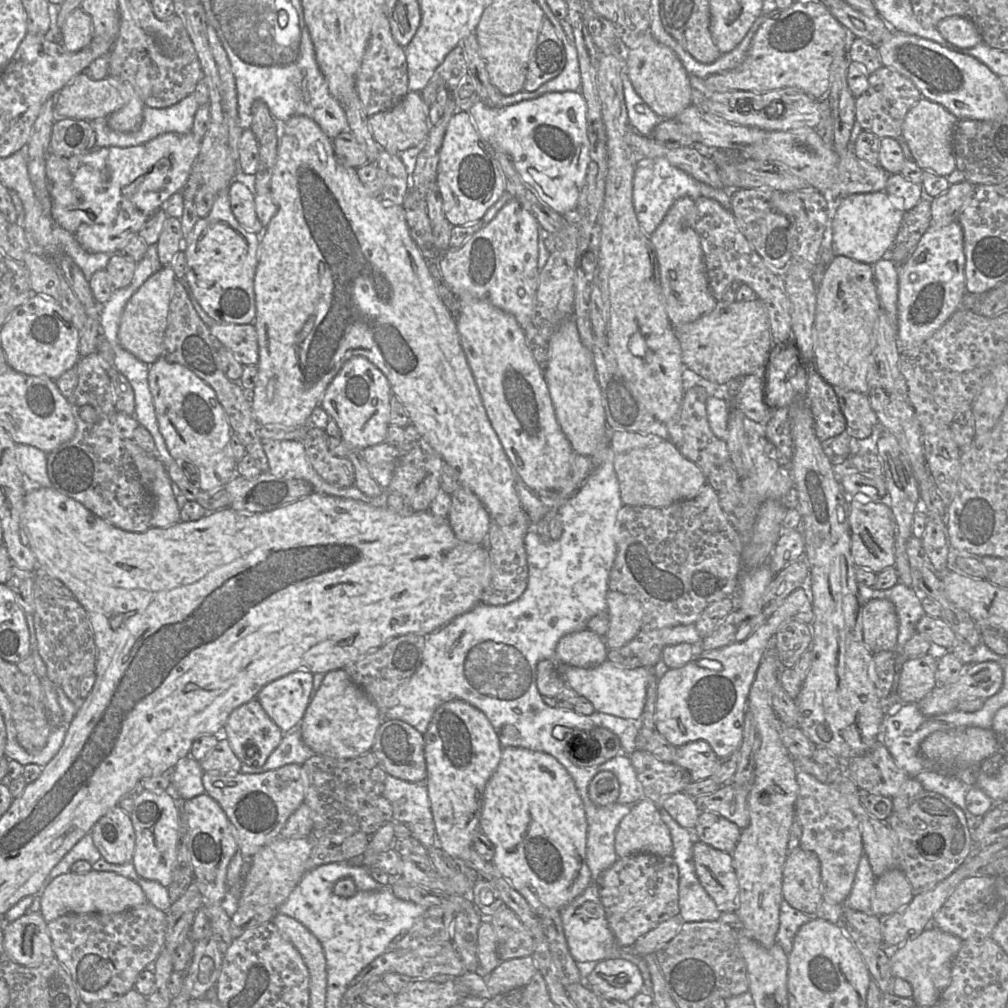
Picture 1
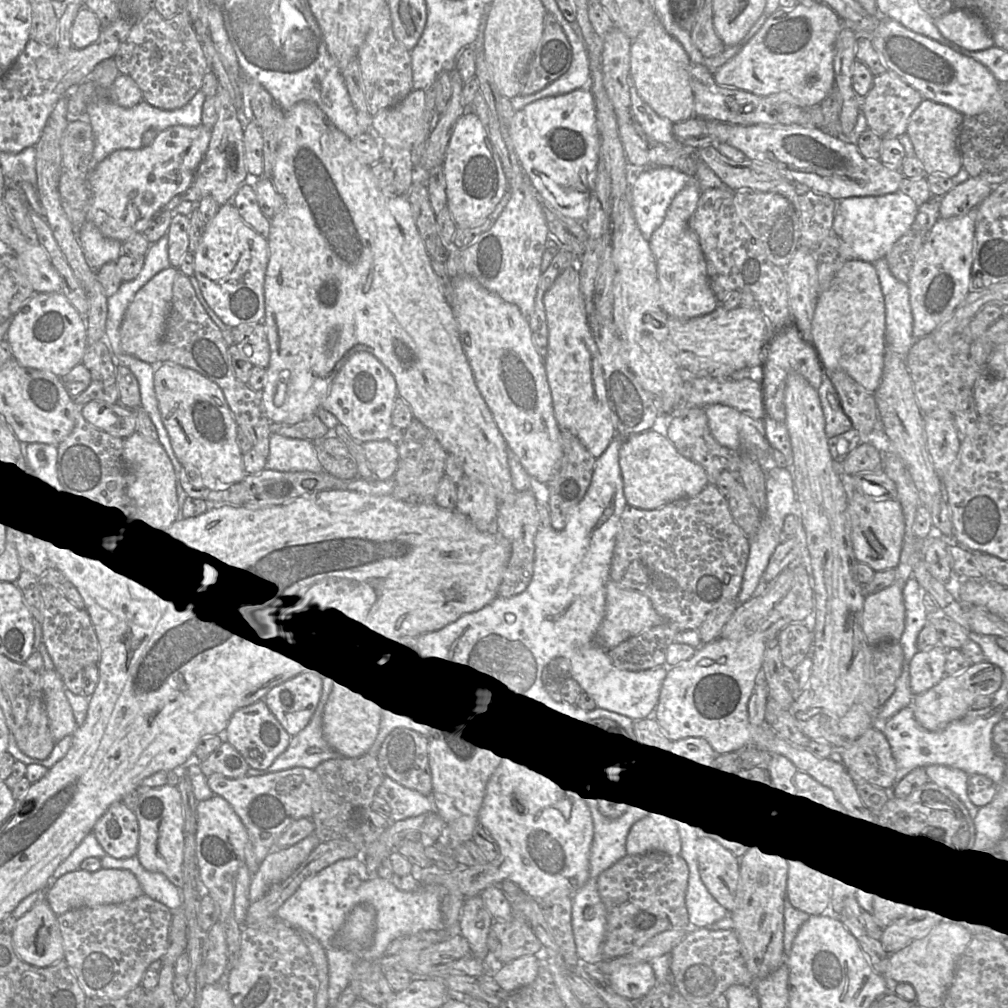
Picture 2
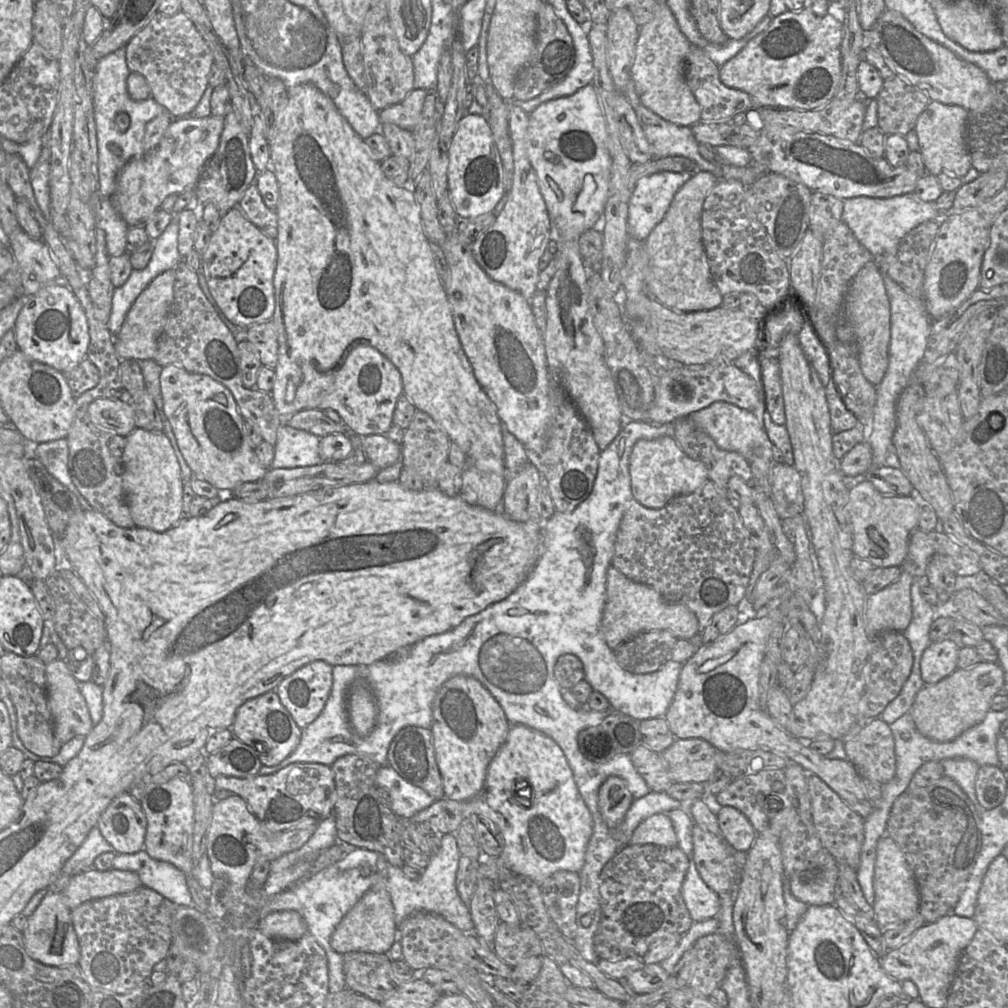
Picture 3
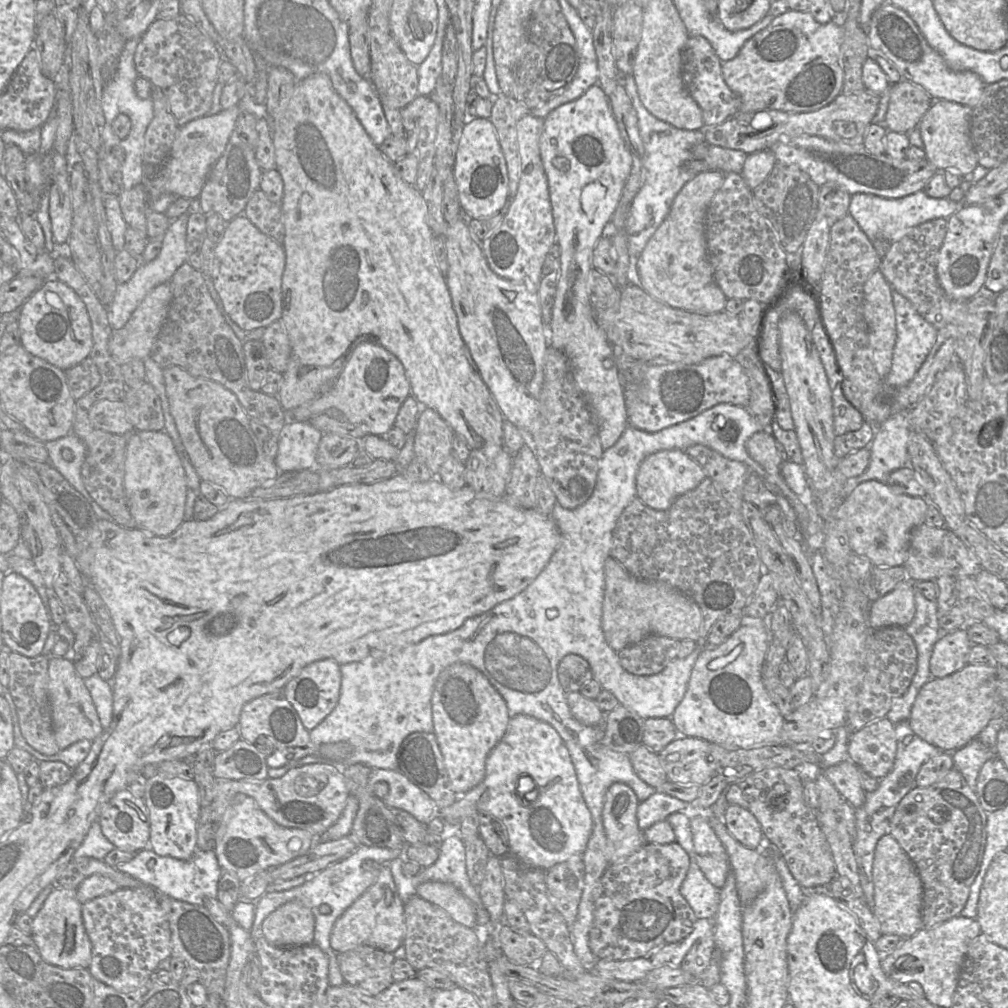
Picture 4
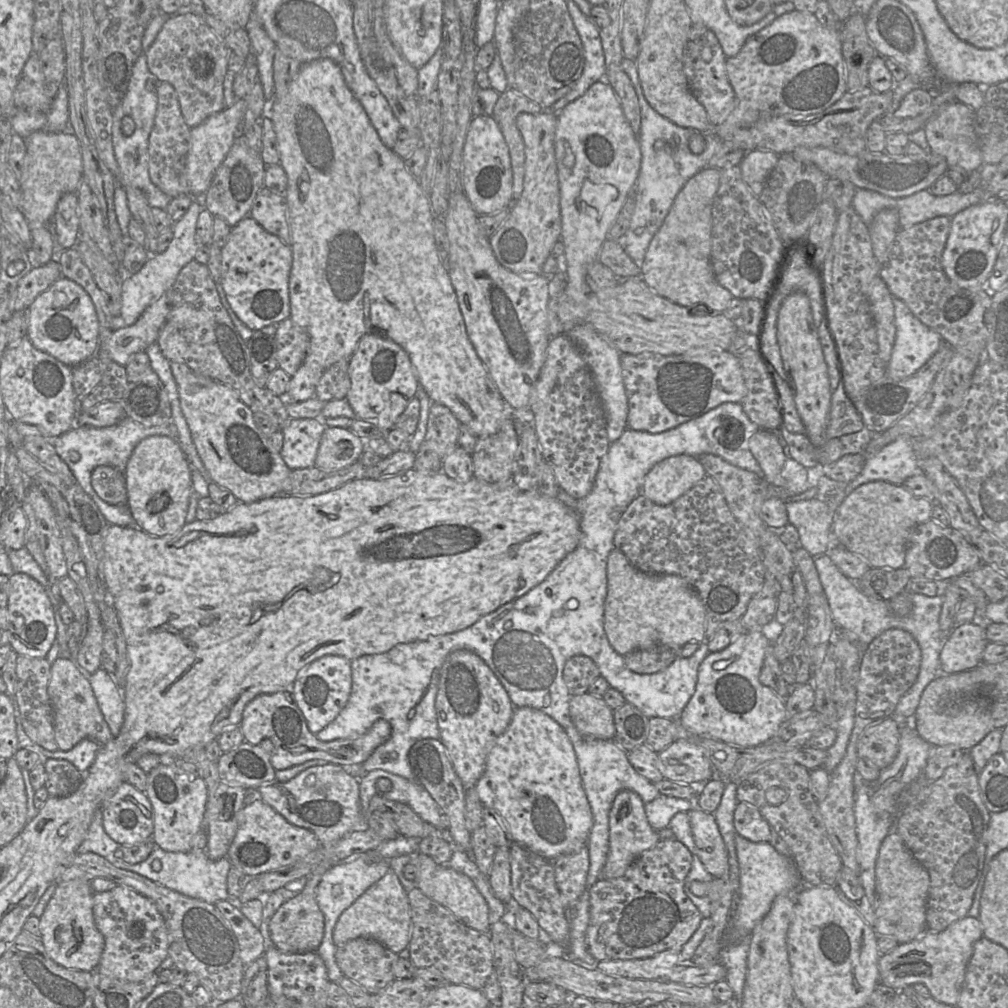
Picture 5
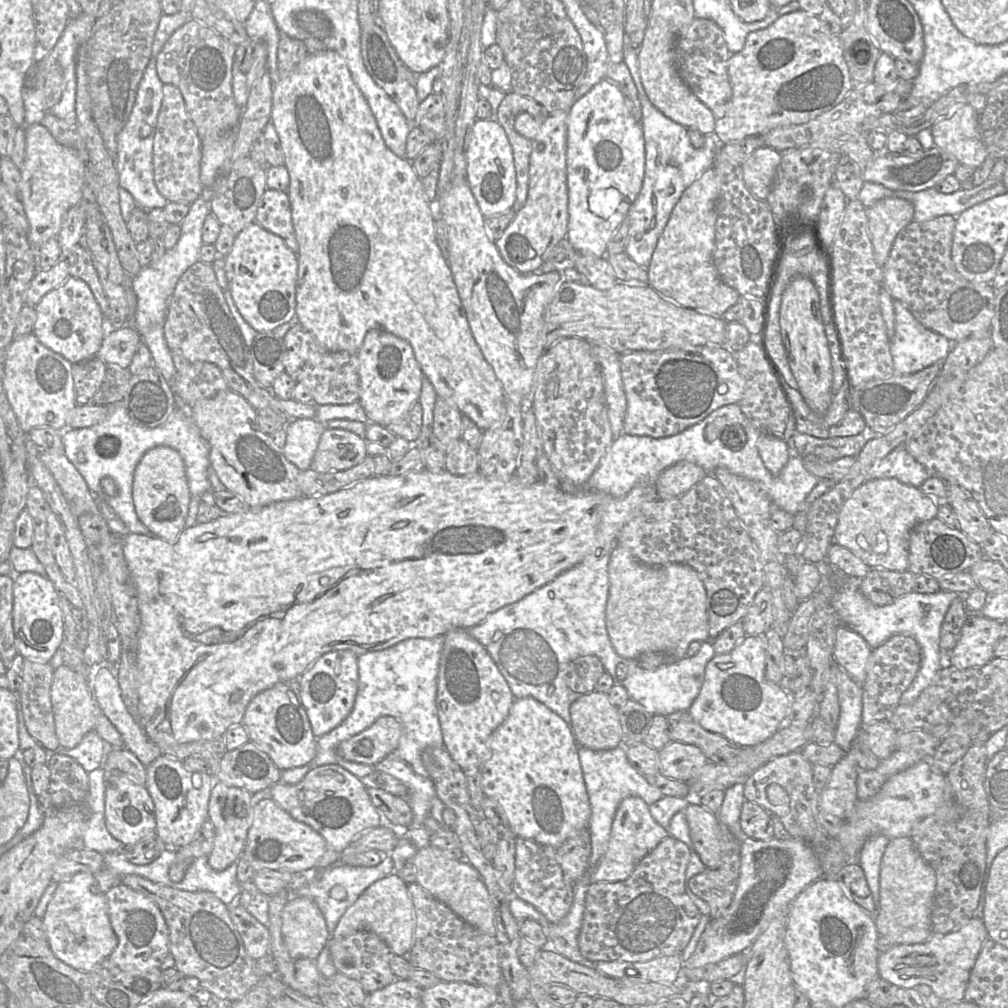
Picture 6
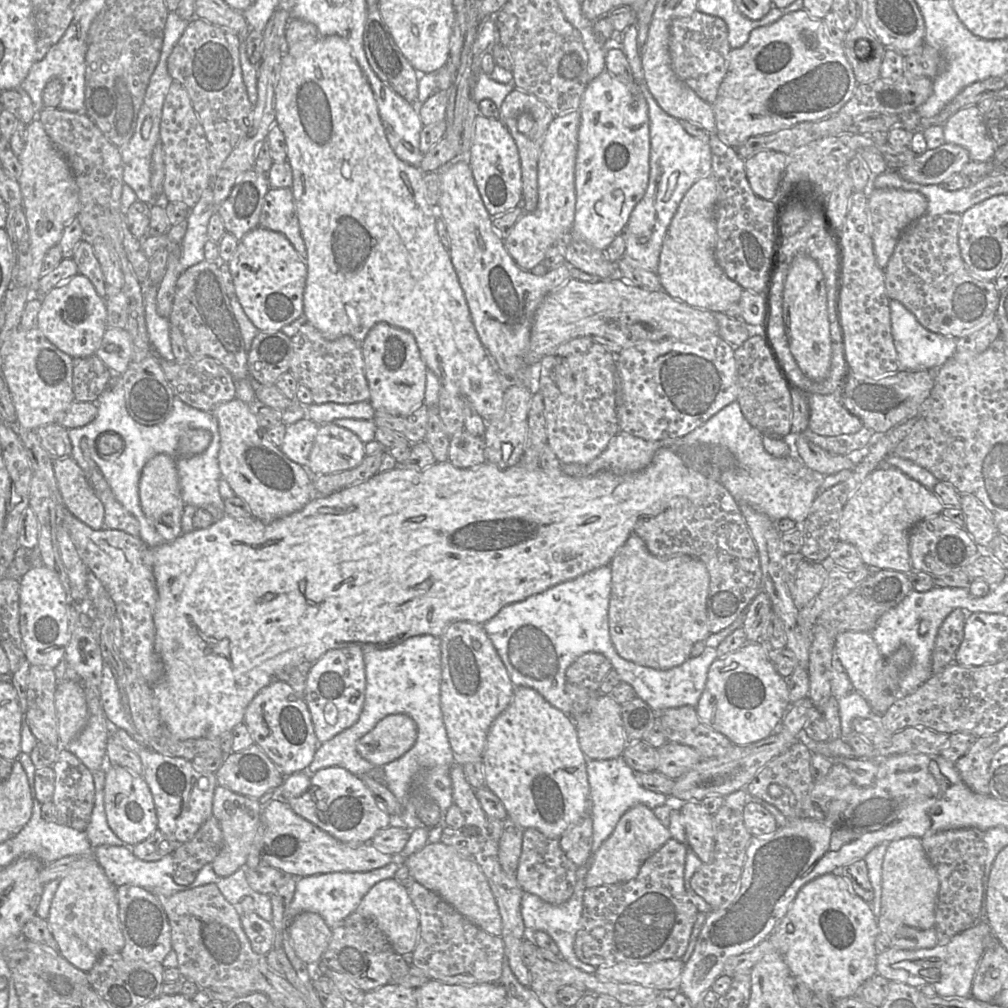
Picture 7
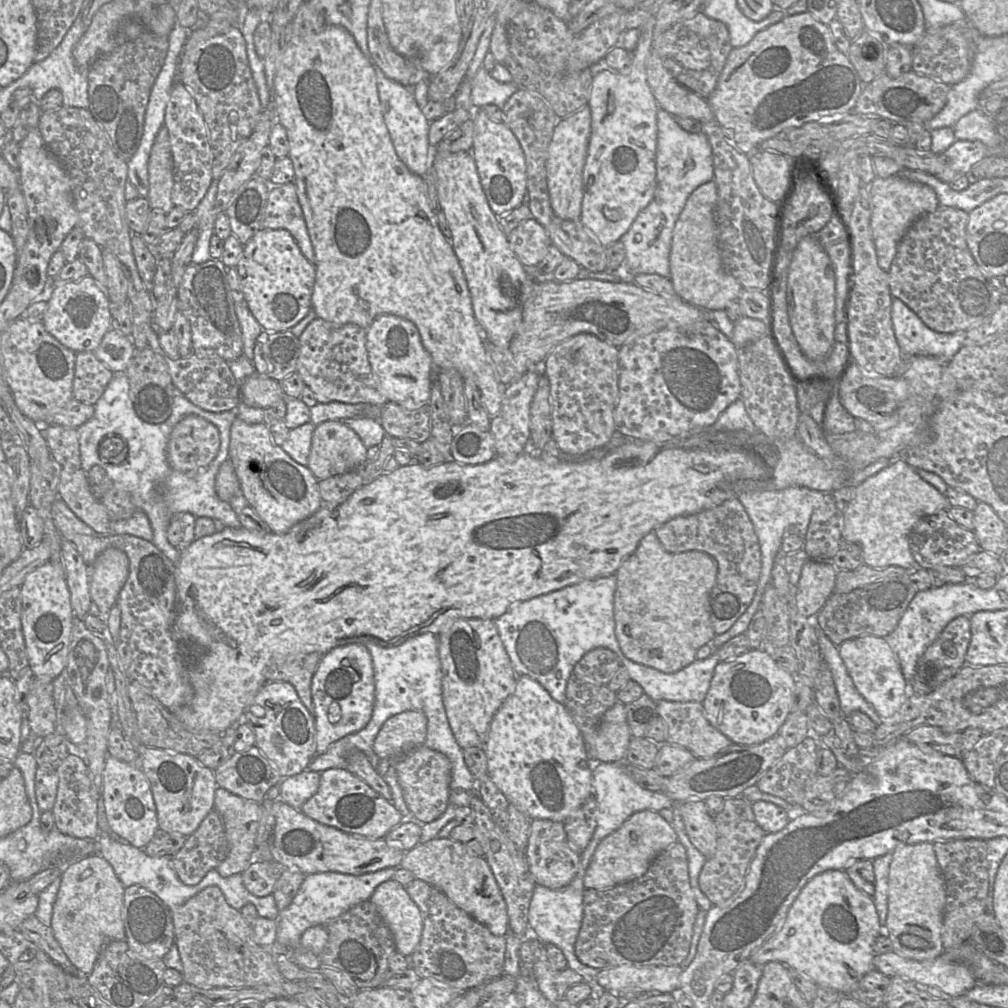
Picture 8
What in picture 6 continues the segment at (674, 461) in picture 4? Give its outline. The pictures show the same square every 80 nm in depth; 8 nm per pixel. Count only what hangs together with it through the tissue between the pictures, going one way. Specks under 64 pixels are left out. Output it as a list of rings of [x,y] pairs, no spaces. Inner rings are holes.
[[[680,461],[669,466],[655,481],[657,500],[670,500],[684,495],[706,474],[703,468],[688,461]]]

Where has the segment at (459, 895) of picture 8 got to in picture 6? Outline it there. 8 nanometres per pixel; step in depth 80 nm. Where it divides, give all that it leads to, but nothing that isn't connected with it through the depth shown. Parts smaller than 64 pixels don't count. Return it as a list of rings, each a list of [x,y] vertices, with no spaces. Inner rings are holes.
[[[431,845],[418,850],[411,862],[416,867],[417,884],[447,905],[469,925],[485,934],[495,936],[495,915],[487,888],[479,872],[469,862],[460,862],[449,852]]]

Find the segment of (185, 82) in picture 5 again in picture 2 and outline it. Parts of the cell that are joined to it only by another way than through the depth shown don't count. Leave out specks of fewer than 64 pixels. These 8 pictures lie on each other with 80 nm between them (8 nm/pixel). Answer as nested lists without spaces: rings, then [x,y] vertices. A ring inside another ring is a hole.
[[[152,7],[143,19],[132,27],[113,58],[120,74],[130,76],[137,83],[143,100],[164,110],[185,106],[200,91],[203,77],[209,70],[203,44],[185,10],[179,10],[174,16],[165,19]]]

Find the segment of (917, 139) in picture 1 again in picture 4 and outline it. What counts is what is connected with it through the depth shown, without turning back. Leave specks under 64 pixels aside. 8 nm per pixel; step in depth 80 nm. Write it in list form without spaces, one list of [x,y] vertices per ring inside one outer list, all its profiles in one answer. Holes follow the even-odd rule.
[[[934,100],[922,117],[918,129],[925,144],[926,158],[938,171],[953,170],[968,175],[978,165],[978,157],[974,150],[969,126],[972,108],[957,102]]]

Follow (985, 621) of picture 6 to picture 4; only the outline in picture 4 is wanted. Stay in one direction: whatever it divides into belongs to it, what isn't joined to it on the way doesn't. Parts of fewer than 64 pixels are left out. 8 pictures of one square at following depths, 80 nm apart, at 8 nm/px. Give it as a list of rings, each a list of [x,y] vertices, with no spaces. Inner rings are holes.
[[[966,628],[942,635],[935,643],[930,658],[932,678],[944,678],[964,668],[973,645]]]

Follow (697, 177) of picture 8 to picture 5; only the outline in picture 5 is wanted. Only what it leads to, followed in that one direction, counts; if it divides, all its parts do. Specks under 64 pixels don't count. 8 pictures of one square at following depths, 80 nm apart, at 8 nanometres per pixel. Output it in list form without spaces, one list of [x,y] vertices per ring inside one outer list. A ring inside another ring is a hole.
[[[624,58],[621,67],[635,89],[641,114],[639,132],[641,165],[635,185],[635,208],[624,239],[626,253],[641,268],[647,248],[663,224],[675,197],[690,178],[706,168],[712,156],[719,150],[722,141],[715,133],[705,133],[704,151],[693,154],[689,149],[689,139],[694,132],[699,131],[677,126],[650,106],[640,84],[636,60]]]

